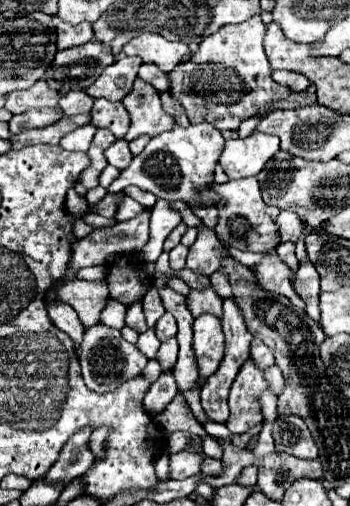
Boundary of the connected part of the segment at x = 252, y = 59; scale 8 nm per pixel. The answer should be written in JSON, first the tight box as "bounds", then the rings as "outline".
{"bounds":[169,16,317,130],"outline":[[[253,16],[241,24],[223,26],[201,40],[191,62],[185,62],[171,72],[173,86],[169,92],[187,110],[193,124],[209,122],[217,130],[237,130],[245,118],[255,116],[259,108],[271,100],[275,100],[279,108],[317,103],[315,93],[293,92],[271,78],[271,66],[263,52],[263,36],[265,24],[259,16]]]}

